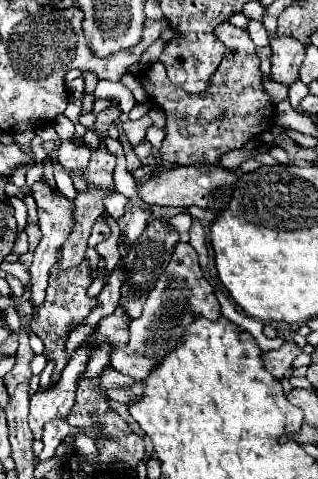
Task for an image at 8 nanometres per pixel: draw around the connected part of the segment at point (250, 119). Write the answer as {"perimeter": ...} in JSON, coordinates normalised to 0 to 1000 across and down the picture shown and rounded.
{"perimeter":[[[698,50],[686,54],[686,63],[673,63],[679,79],[704,88],[711,96],[711,117],[692,134],[692,142],[679,146],[679,154],[660,167],[660,184],[642,196],[591,196],[572,184],[547,180],[516,146],[516,134],[497,125],[484,129],[440,163],[465,205],[497,217],[497,225],[516,230],[522,238],[522,288],[509,296],[503,309],[503,330],[535,338],[535,342],[679,342],[692,334],[698,322],[761,309],[767,301],[780,301],[786,292],[811,288],[818,280],[855,271],[862,263],[862,234],[855,234],[855,213],[849,200],[830,192],[824,184],[824,150],[818,150],[818,134],[811,134],[811,117],[805,117],[805,96],[792,88],[792,79],[780,75],[780,67],[767,58],[742,58],[730,50]]]}

